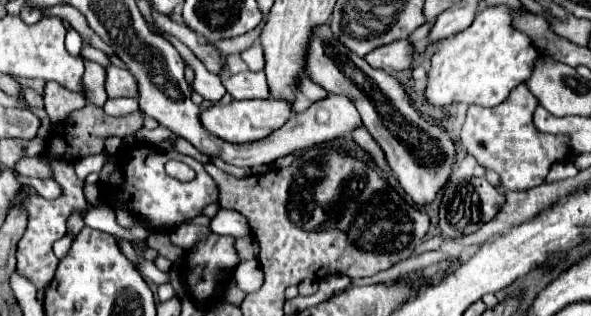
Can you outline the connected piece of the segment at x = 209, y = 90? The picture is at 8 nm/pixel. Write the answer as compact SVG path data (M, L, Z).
M160 30L163 36L178 50L186 64L189 64L194 70L194 82L192 88L194 92L202 94L208 100L220 100L226 94L226 88L220 80L220 76L212 74L206 70L206 66L193 54L193 52L176 37Z

